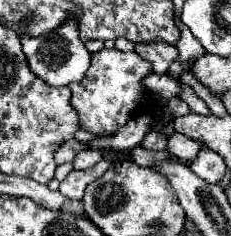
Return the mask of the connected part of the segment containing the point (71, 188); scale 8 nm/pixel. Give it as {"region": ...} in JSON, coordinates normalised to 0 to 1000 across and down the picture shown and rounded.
{"region":[[[437,674],[437,682],[429,682],[411,708],[394,708],[394,716],[359,716],[359,725],[325,725],[325,716],[316,716],[316,725],[290,742],[290,758],[264,775],[264,792],[255,792],[264,826],[281,826],[281,835],[299,835],[299,843],[351,843],[368,792],[377,792],[394,767],[429,758],[429,750],[446,742],[446,725],[463,725],[463,708],[481,708],[481,691],[455,682],[455,674]]]}

